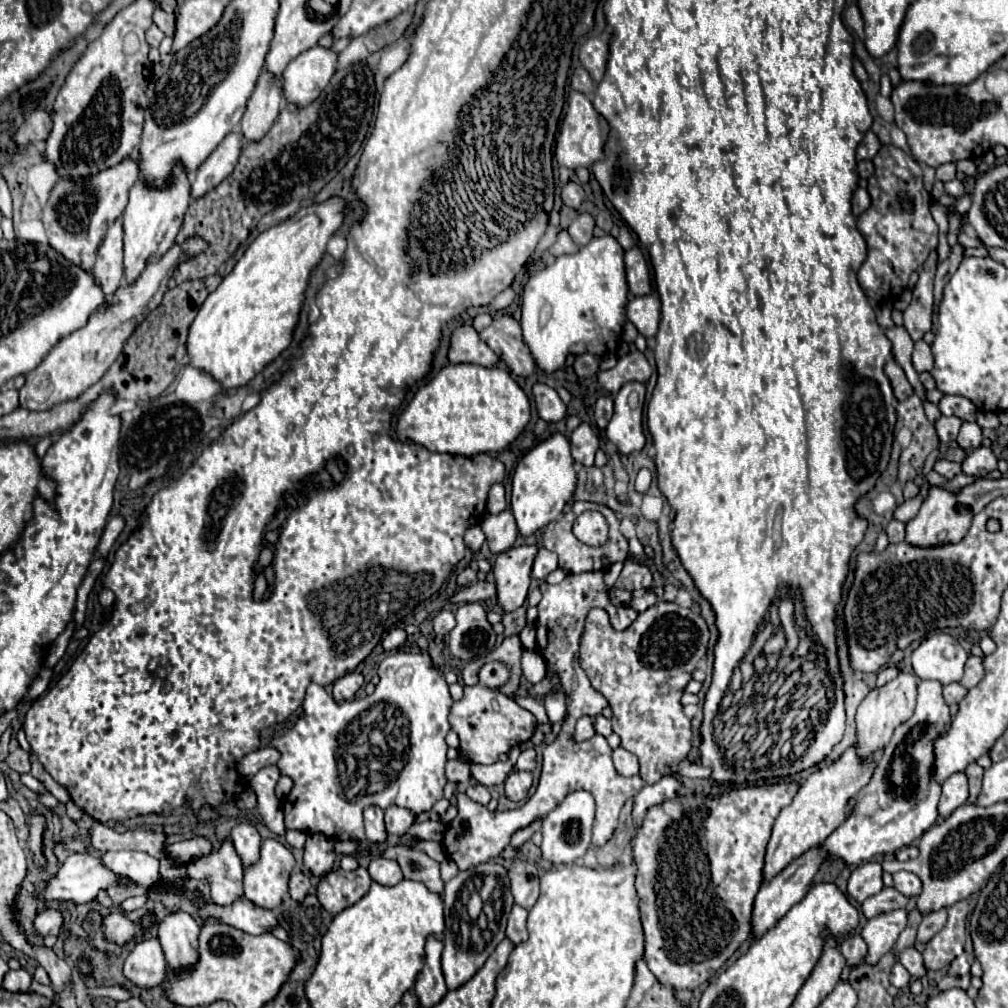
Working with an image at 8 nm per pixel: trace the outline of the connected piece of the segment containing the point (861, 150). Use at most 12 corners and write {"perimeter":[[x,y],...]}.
{"perimeter":[[867,131],[857,147],[857,159],[873,159],[881,143]]}

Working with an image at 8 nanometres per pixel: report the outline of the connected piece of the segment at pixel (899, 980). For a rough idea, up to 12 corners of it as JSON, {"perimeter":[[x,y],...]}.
{"perimeter":[[901,963],[893,965],[891,985],[903,989],[911,983],[909,971]]}

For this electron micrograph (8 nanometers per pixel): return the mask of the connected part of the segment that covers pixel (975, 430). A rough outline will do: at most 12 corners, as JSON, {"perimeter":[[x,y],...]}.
{"perimeter":[[977,423],[961,425],[959,447],[973,451],[981,445],[981,427]]}

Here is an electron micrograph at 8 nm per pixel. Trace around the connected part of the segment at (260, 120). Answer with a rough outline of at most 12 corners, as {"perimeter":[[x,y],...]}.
{"perimeter":[[263,69],[241,119],[247,143],[261,141],[283,103]]}

